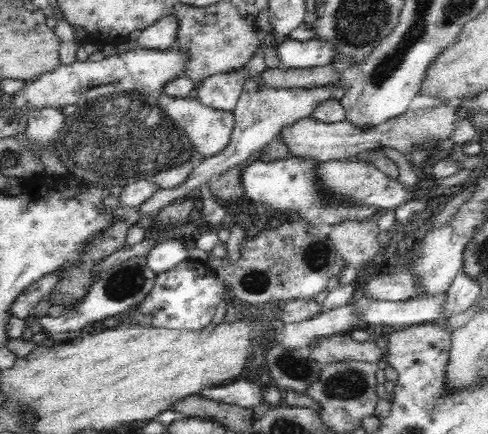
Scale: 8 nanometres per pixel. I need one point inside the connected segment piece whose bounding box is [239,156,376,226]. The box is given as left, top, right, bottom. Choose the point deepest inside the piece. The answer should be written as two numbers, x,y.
289,185

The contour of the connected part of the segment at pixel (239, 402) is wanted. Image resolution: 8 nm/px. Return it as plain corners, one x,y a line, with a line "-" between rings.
243,378
232,381
232,384
228,385
202,388
200,392
196,392
195,396
206,401
210,400
246,408
259,407
263,398
262,390
256,384
250,384

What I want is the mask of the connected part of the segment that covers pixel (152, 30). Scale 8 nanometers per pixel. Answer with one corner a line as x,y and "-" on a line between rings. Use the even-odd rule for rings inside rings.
173,16
160,18
158,22
139,31
138,46
140,49
167,52
177,45
177,22

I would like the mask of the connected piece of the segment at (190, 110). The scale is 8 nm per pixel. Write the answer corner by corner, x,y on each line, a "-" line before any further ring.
159,95
159,106
175,122
182,126
188,138
194,143
195,149
204,157
217,154
229,142
229,136
233,127
233,113
224,110
214,110
203,105
195,96
174,98

